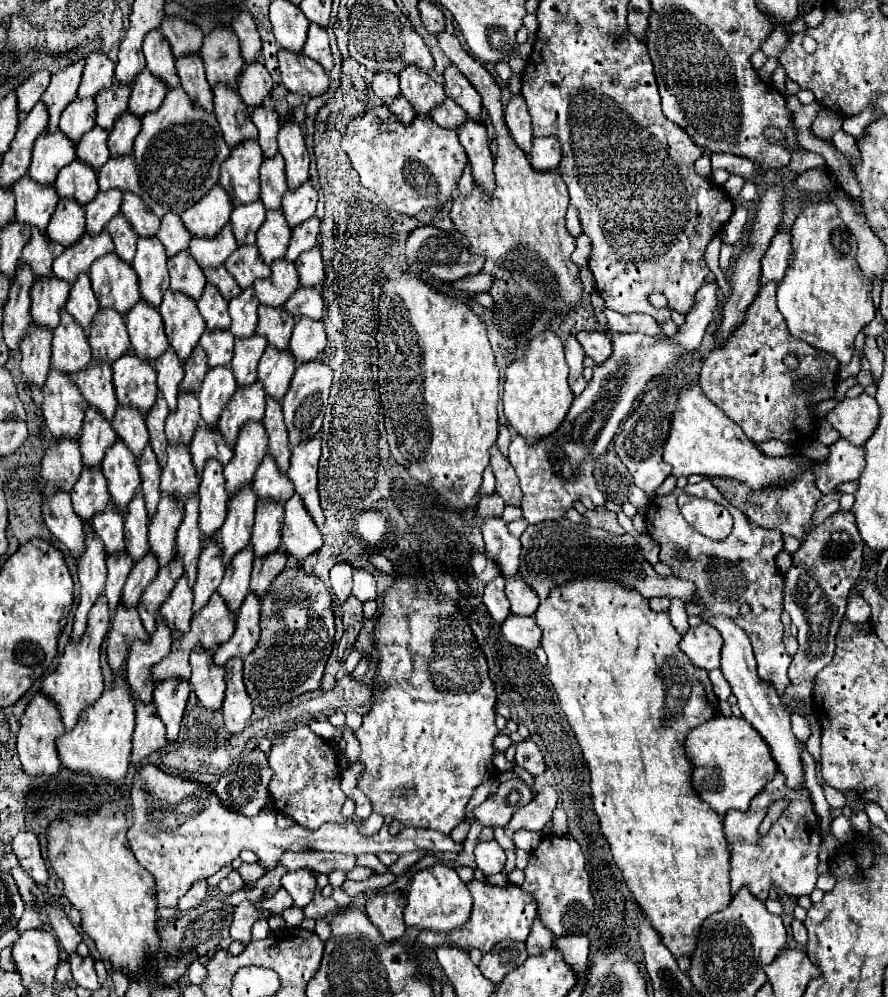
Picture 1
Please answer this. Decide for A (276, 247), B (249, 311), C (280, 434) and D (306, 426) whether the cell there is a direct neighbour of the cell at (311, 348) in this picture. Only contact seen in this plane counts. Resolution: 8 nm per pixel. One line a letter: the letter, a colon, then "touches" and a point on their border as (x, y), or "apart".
A: apart
B: apart
C: apart
D: touches (309, 360)

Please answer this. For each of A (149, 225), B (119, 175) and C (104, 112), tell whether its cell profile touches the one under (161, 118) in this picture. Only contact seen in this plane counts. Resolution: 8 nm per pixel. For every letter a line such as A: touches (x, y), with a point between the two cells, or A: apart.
A: touches (148, 207)
B: touches (137, 172)
C: apart

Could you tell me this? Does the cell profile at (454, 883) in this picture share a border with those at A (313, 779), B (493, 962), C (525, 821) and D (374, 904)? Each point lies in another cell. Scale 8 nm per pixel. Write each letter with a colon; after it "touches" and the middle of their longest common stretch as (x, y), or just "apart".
A: apart
B: apart
C: apart
D: touches (403, 910)

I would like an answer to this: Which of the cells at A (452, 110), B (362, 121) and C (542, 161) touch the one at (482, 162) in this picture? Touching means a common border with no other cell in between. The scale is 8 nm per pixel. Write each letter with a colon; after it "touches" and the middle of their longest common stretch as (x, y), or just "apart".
A: touches (462, 123)
B: touches (462, 144)
C: apart

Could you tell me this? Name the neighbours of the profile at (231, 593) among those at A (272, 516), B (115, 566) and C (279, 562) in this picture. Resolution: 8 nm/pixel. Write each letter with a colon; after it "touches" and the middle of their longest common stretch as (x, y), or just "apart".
A: touches (253, 550)
B: apart
C: touches (251, 574)

